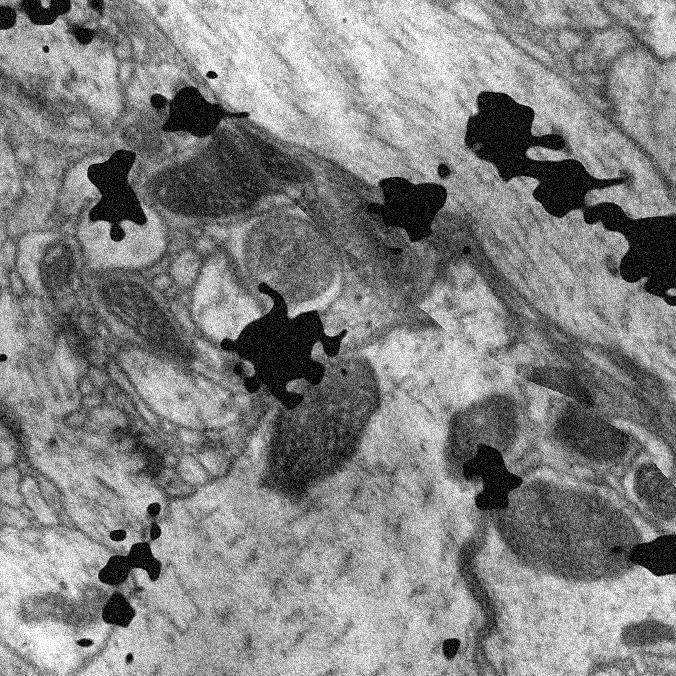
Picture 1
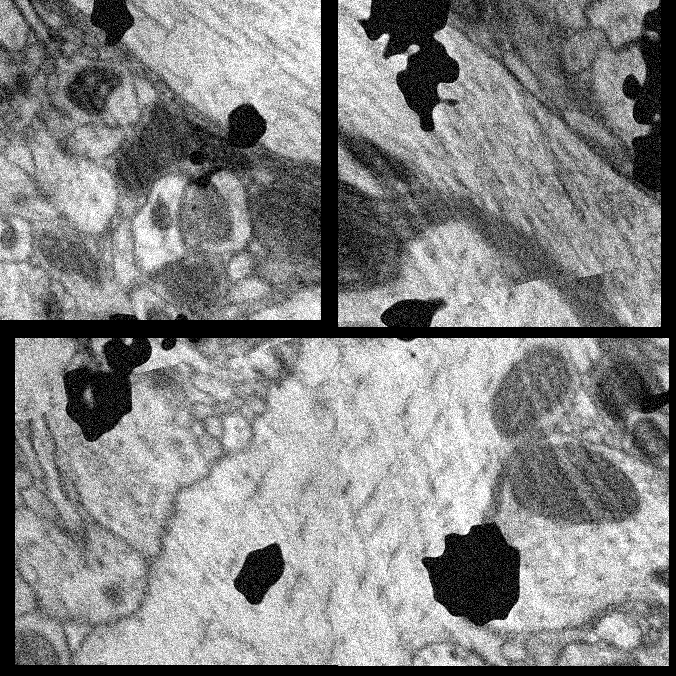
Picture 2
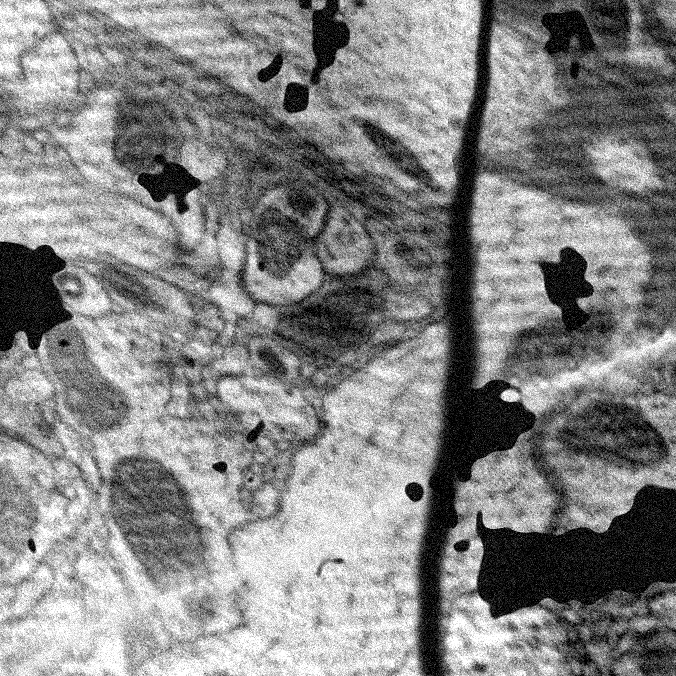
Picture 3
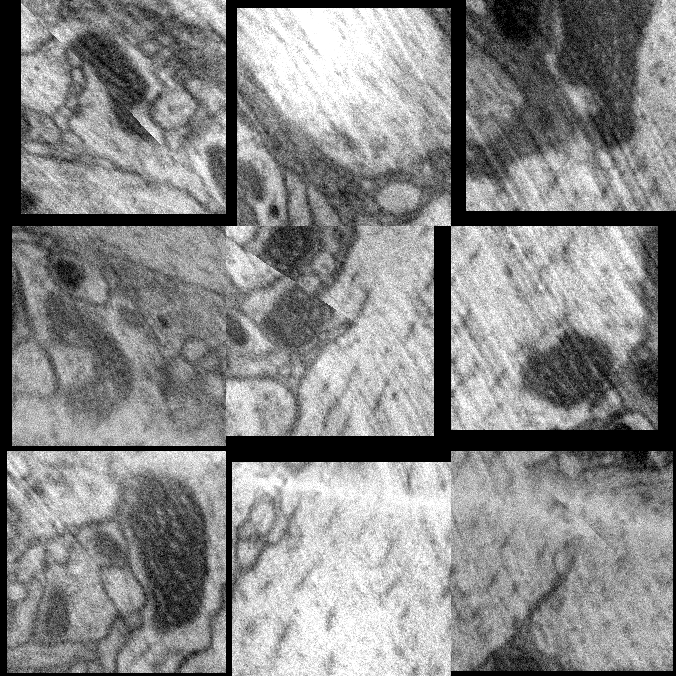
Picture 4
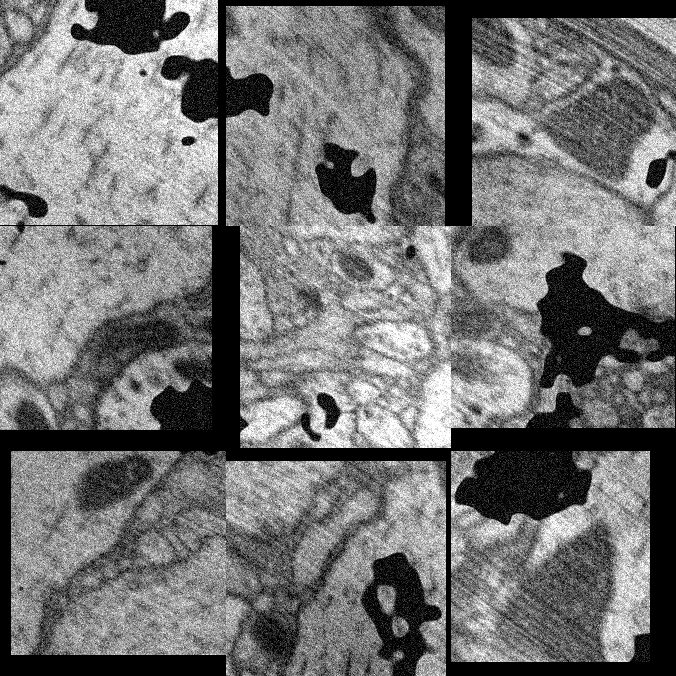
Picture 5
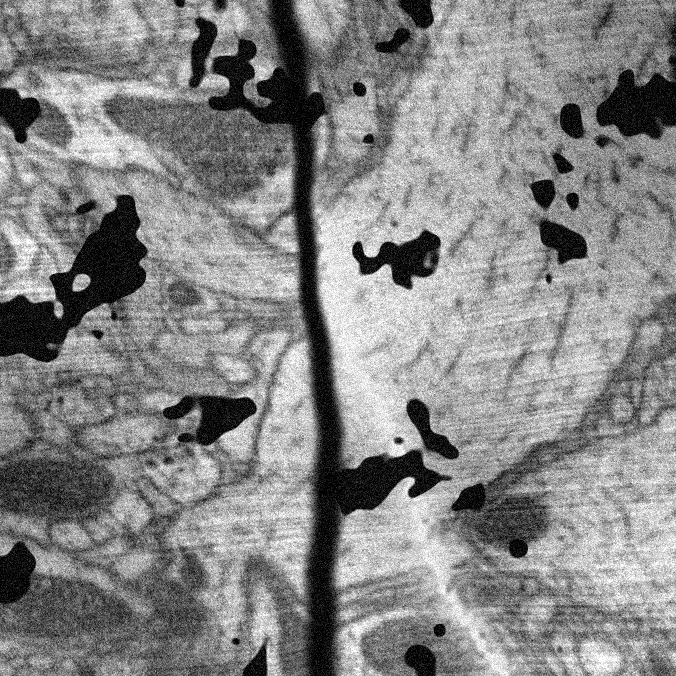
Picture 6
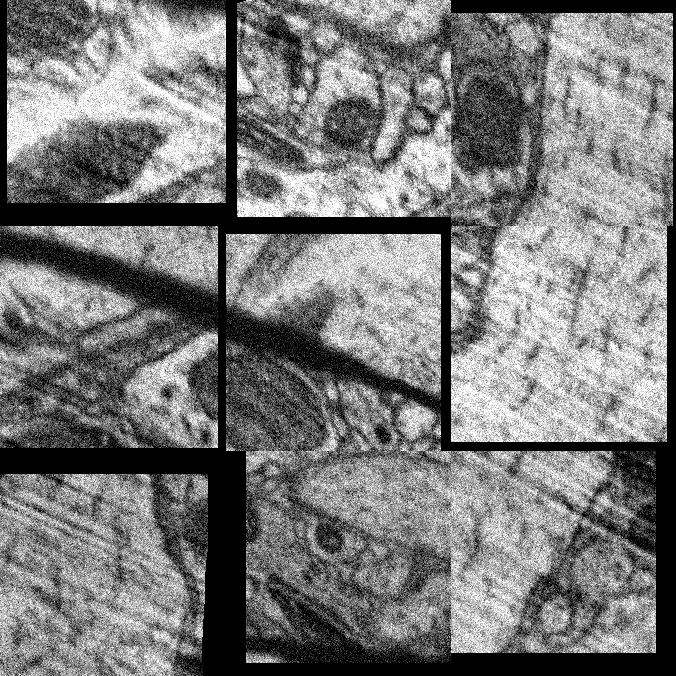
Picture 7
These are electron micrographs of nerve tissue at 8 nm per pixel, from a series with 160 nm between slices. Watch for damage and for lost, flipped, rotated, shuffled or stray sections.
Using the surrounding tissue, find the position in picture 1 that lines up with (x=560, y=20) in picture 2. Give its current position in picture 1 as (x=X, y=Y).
(x=602, y=5)

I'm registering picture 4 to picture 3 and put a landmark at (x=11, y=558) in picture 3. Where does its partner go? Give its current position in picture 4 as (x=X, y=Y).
(x=19, y=548)

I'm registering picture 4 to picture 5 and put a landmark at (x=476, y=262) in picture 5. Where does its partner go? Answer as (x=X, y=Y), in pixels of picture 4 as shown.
(x=567, y=599)

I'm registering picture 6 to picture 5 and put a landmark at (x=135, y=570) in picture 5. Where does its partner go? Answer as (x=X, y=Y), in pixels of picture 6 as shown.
(x=600, y=445)

